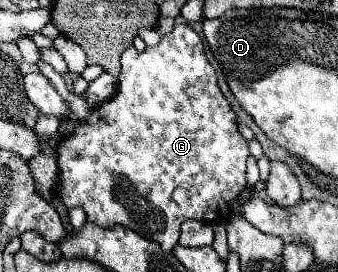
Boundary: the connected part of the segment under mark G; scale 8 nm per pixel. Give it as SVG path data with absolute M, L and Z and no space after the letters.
M175 23L173 31L163 35L159 45L147 47L145 51L137 51L135 47L129 47L121 55L121 73L118 77L116 94L108 101L102 103L91 111L87 123L83 122L71 137L63 139L57 147L57 167L59 167L59 197L67 207L83 207L87 213L87 219L91 223L97 223L101 227L113 227L115 223L133 229L135 233L157 241L163 251L173 253L175 245L179 243L179 227L183 221L197 219L197 221L224 222L230 216L231 201L247 187L245 181L245 161L249 157L249 145L245 137L239 133L239 121L235 111L231 109L231 103L225 99L217 85L215 69L207 61L201 37L187 25L187 23Z

